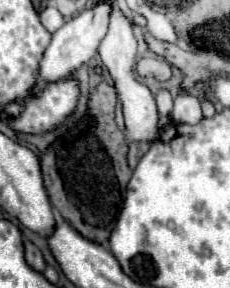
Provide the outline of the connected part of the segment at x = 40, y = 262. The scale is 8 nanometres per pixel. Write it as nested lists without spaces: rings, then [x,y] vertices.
[[[24,240],[24,256],[26,256],[26,262],[28,262],[28,266],[32,266],[34,270],[38,270],[38,272],[42,272],[44,270],[44,258],[42,258],[42,252],[30,242],[30,240]]]

